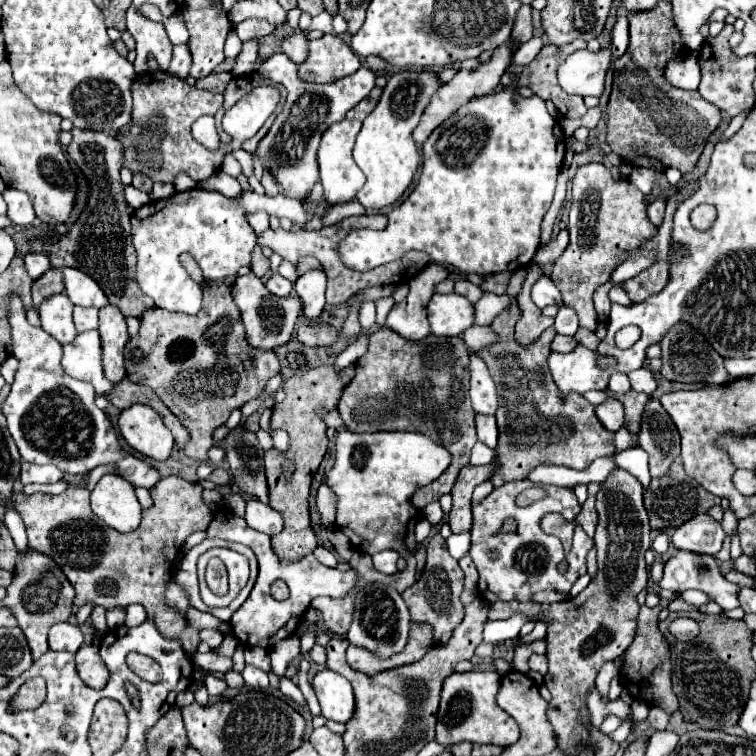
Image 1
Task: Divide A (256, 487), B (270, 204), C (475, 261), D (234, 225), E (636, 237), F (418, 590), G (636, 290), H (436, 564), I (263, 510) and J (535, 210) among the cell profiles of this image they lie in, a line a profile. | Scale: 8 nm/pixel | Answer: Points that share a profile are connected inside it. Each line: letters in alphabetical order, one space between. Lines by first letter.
A
B D
C J
E
F H
G
I

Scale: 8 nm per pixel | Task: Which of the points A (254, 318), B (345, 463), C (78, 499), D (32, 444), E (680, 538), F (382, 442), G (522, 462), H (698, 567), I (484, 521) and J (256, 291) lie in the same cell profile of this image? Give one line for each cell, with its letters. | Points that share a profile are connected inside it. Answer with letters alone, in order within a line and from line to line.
A J
B F
C
D
E
G
H
I

